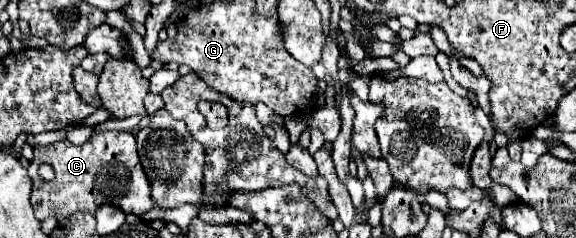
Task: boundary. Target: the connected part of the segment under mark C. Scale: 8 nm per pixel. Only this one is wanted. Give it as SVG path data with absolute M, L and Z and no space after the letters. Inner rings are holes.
M97 131L83 145L73 145L69 139L51 145L35 145L27 171L33 179L31 205L39 221L51 215L65 219L75 211L95 213L95 209L105 203L121 207L127 215L139 215L153 207L149 179L139 163L135 135L129 131ZM41 163L53 167L53 181L47 183L39 177L37 169Z

